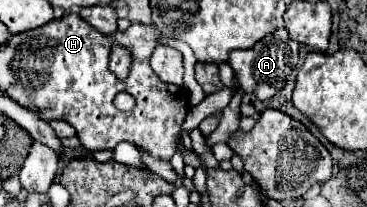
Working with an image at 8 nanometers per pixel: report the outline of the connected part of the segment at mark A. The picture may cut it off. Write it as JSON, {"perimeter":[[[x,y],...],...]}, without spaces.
{"perimeter":[[[279,28],[273,34],[267,34],[261,42],[257,42],[249,50],[233,50],[229,54],[227,62],[233,68],[233,72],[239,80],[239,88],[243,92],[255,94],[257,100],[267,100],[267,98],[271,98],[271,96],[275,96],[283,90],[283,86],[287,84],[291,72],[297,68],[299,44],[289,38],[285,28]]]}

